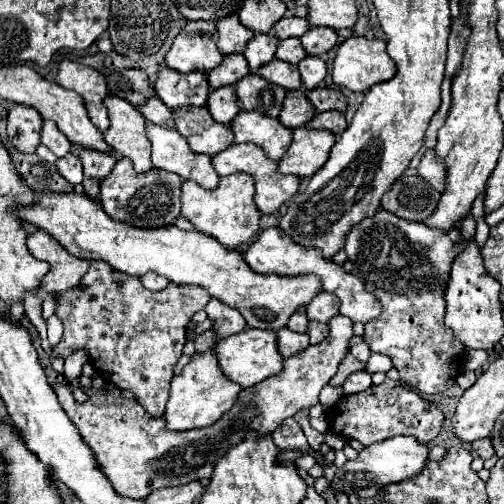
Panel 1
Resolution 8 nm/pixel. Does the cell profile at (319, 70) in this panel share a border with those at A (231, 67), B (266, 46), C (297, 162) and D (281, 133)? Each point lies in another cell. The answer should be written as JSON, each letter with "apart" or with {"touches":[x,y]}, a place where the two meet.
{"A":"apart","B":"apart","C":"apart","D":"apart"}

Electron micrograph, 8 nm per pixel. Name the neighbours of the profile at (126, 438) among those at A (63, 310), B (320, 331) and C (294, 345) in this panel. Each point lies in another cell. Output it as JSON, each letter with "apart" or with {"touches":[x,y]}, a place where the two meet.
{"A":{"touches":[145,410]},"B":{"touches":[324,338]},"C":{"touches":[298,352]}}

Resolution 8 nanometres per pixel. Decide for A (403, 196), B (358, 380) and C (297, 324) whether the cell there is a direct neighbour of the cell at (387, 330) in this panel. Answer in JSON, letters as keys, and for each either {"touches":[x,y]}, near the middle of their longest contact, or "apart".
{"A":{"touches":[399,217]},"B":"apart","C":"apart"}

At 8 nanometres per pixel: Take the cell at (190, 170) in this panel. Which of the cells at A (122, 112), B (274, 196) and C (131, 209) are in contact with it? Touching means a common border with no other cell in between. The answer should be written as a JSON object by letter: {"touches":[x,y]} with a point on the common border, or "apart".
{"A":{"touches":[150,145]},"B":{"touches":[214,168]},"C":{"touches":[170,171]}}

